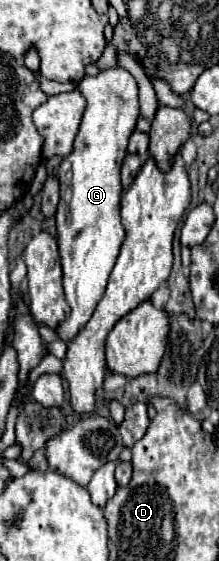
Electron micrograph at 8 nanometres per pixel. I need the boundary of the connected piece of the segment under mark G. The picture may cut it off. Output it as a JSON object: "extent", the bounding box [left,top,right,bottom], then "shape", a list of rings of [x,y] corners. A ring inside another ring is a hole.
{"extent":[57,68,139,340],"shape":[[[109,68],[97,76],[85,76],[77,82],[77,90],[87,100],[87,108],[75,138],[73,152],[63,158],[57,168],[61,182],[61,198],[57,206],[57,244],[63,264],[63,286],[71,306],[71,316],[57,328],[63,340],[71,340],[93,314],[97,300],[105,292],[105,284],[125,234],[119,234],[119,202],[121,202],[121,180],[119,168],[127,154],[127,140],[135,130],[139,116],[137,82],[123,68]],[[71,168],[71,190],[67,190],[65,172]]]}

